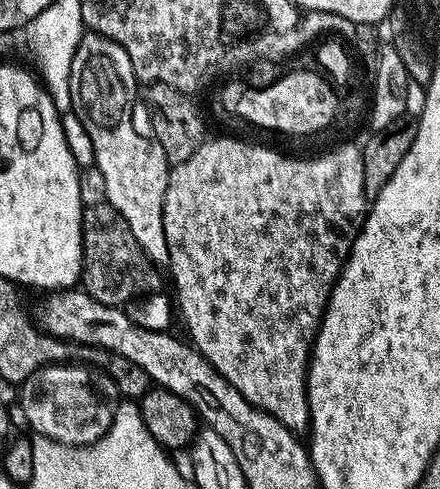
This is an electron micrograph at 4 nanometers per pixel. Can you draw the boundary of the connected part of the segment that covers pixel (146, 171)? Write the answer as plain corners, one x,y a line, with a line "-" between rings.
94,33
84,34
77,45
77,53
73,55
71,70
71,106
74,114
85,125
85,133
89,133
89,141
93,141
95,150
95,166
101,169
101,177
105,177
105,193
107,202
133,229
133,237
137,237
137,245
145,249
145,253
154,263
169,264
169,249
165,241
163,228
163,202
167,188
169,164
161,145
154,138
142,135
131,120
131,106
135,103
135,87
137,80
133,73
133,61
129,61
129,53
117,45
117,41
107,39

